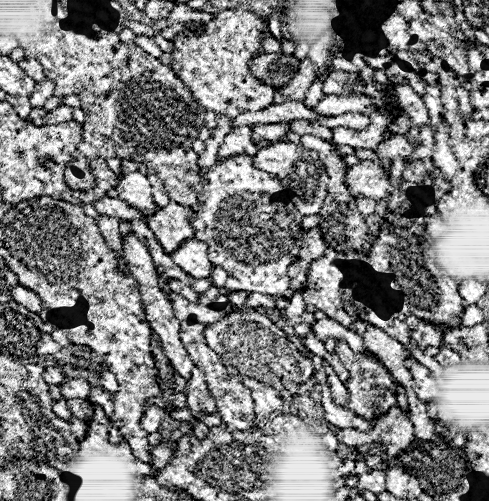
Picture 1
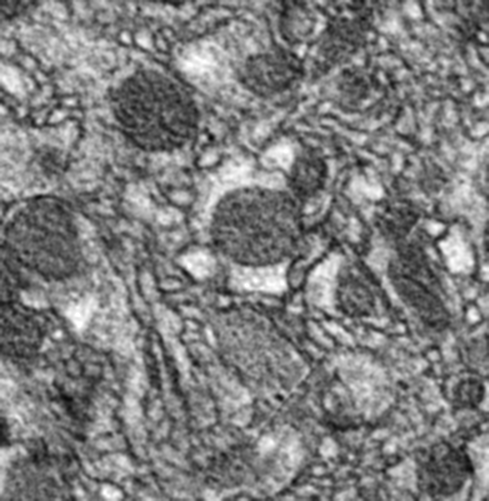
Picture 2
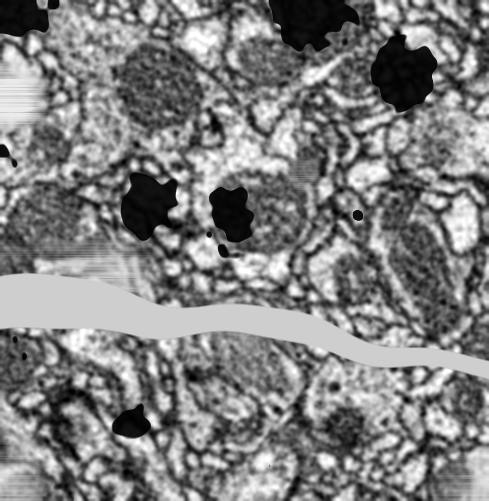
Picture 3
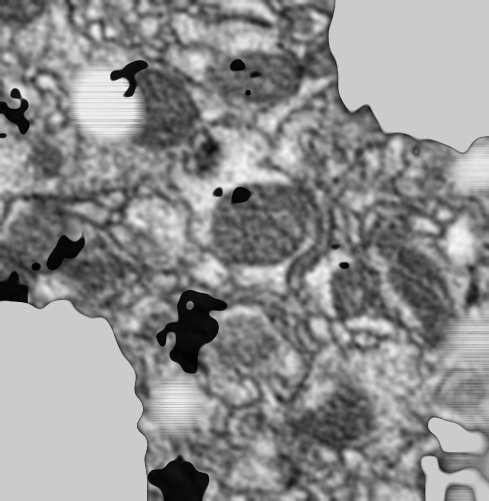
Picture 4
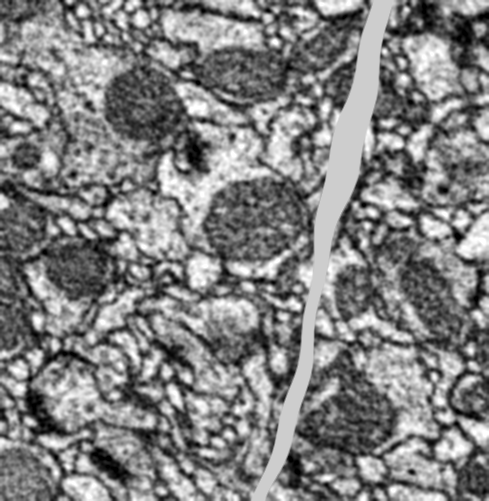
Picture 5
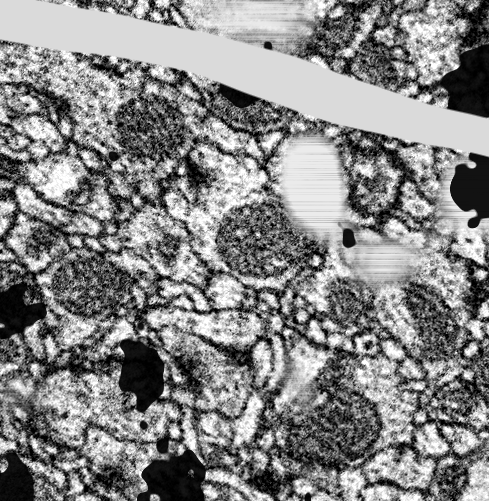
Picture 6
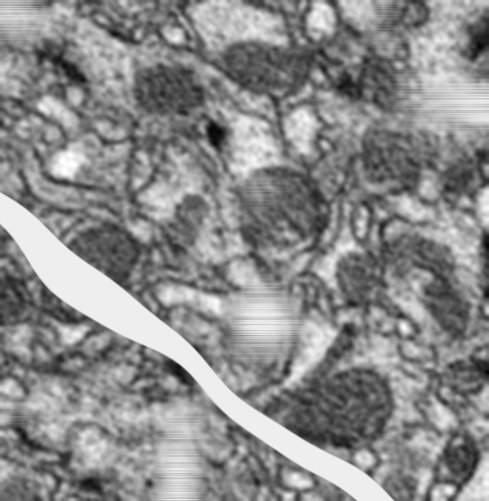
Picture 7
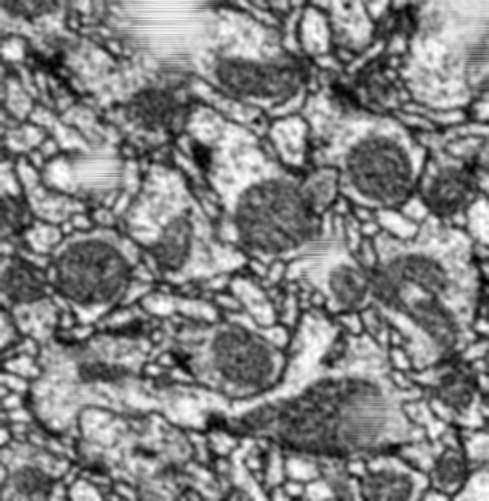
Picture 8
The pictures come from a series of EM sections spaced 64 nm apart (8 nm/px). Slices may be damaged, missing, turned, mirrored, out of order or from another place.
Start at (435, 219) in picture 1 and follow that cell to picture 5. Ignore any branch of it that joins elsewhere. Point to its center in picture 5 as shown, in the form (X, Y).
(433, 229)

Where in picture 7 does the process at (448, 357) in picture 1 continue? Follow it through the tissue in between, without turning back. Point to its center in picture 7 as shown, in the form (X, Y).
(440, 273)

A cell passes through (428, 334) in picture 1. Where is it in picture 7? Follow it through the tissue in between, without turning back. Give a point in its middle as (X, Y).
(343, 385)

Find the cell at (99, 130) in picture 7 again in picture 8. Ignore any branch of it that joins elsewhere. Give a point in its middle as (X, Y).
(106, 140)

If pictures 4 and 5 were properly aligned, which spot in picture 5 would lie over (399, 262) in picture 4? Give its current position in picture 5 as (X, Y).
(407, 264)

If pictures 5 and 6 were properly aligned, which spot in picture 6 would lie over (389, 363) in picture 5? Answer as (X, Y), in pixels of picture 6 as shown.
(379, 372)

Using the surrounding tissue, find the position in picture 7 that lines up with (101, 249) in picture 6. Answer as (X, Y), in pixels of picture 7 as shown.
(116, 221)

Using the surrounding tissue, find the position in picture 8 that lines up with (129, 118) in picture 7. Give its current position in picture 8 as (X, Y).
(117, 135)

